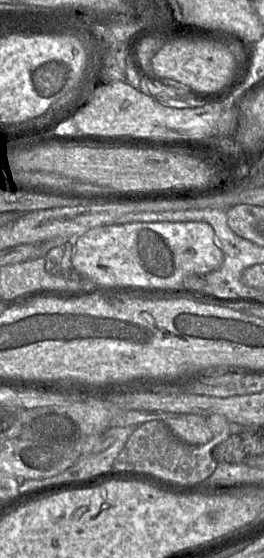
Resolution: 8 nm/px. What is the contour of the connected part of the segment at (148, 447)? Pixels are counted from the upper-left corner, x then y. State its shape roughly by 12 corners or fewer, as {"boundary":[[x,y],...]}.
{"boundary":[[207,416],[212,439],[189,445],[164,421],[135,428],[114,460],[175,487],[203,485],[231,422]]}

